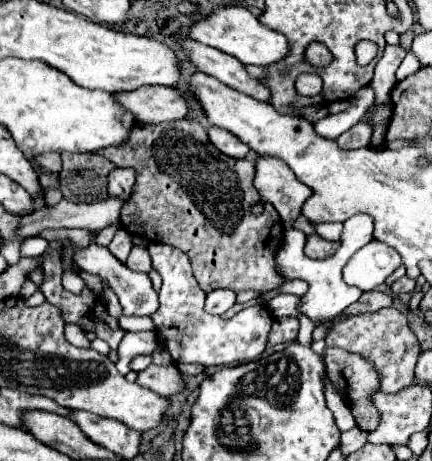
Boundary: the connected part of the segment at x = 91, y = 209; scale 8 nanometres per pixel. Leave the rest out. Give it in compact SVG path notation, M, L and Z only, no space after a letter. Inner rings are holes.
M107 198L91 204L75 204L61 200L55 206L43 206L33 214L21 216L17 226L17 236L21 240L41 234L45 228L87 228L99 232L107 226L119 226L119 206L121 200Z

